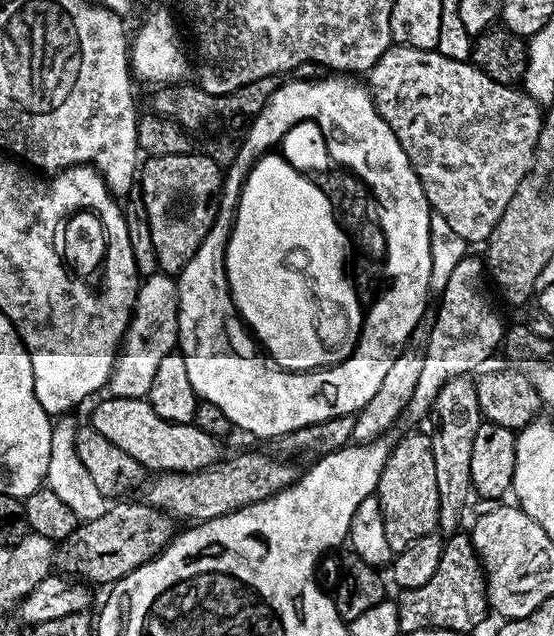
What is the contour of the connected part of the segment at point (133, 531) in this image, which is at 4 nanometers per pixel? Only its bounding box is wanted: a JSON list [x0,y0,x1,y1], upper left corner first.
[57,502,177,586]

